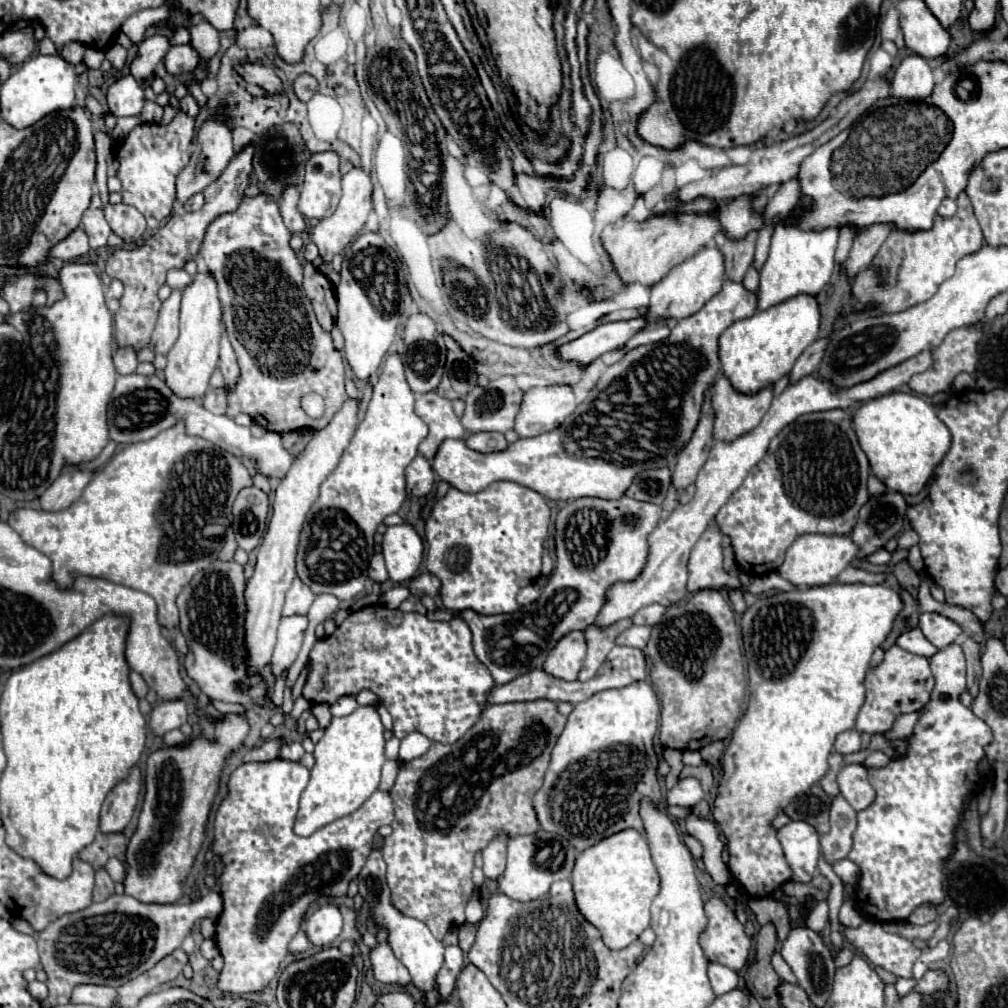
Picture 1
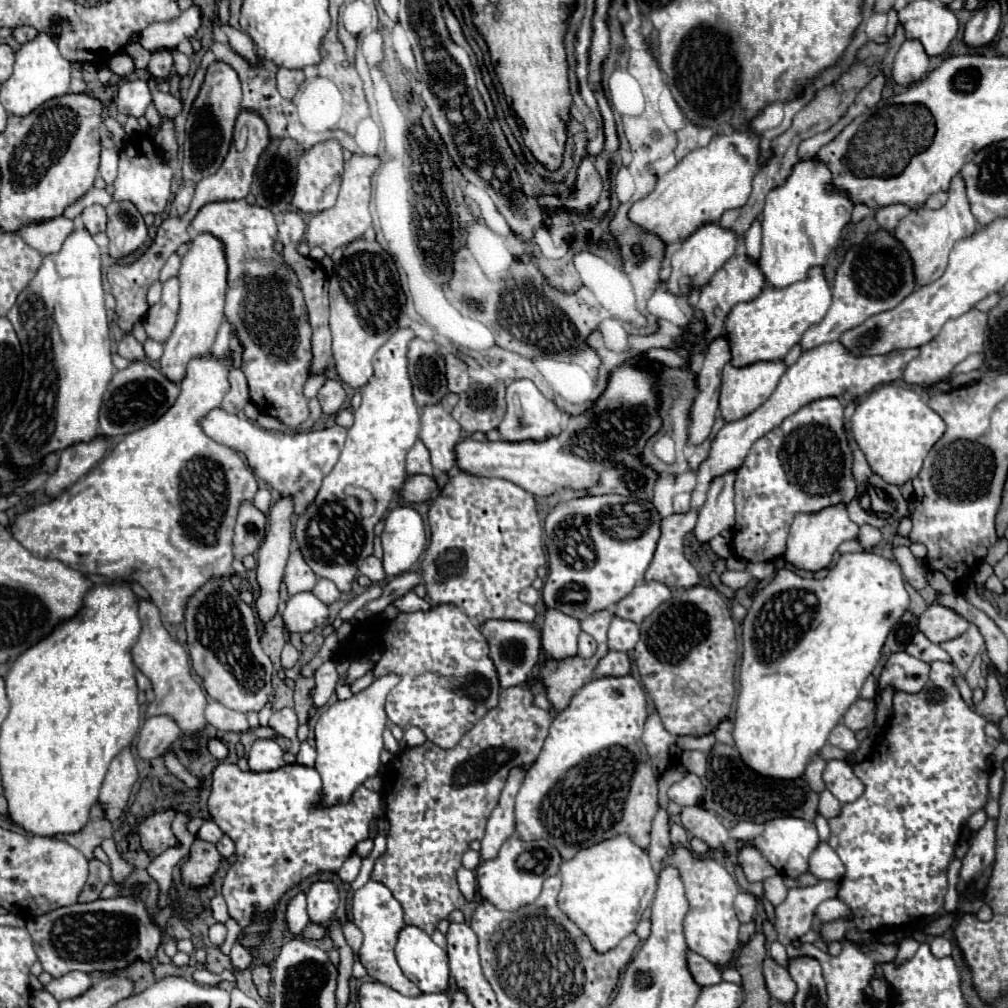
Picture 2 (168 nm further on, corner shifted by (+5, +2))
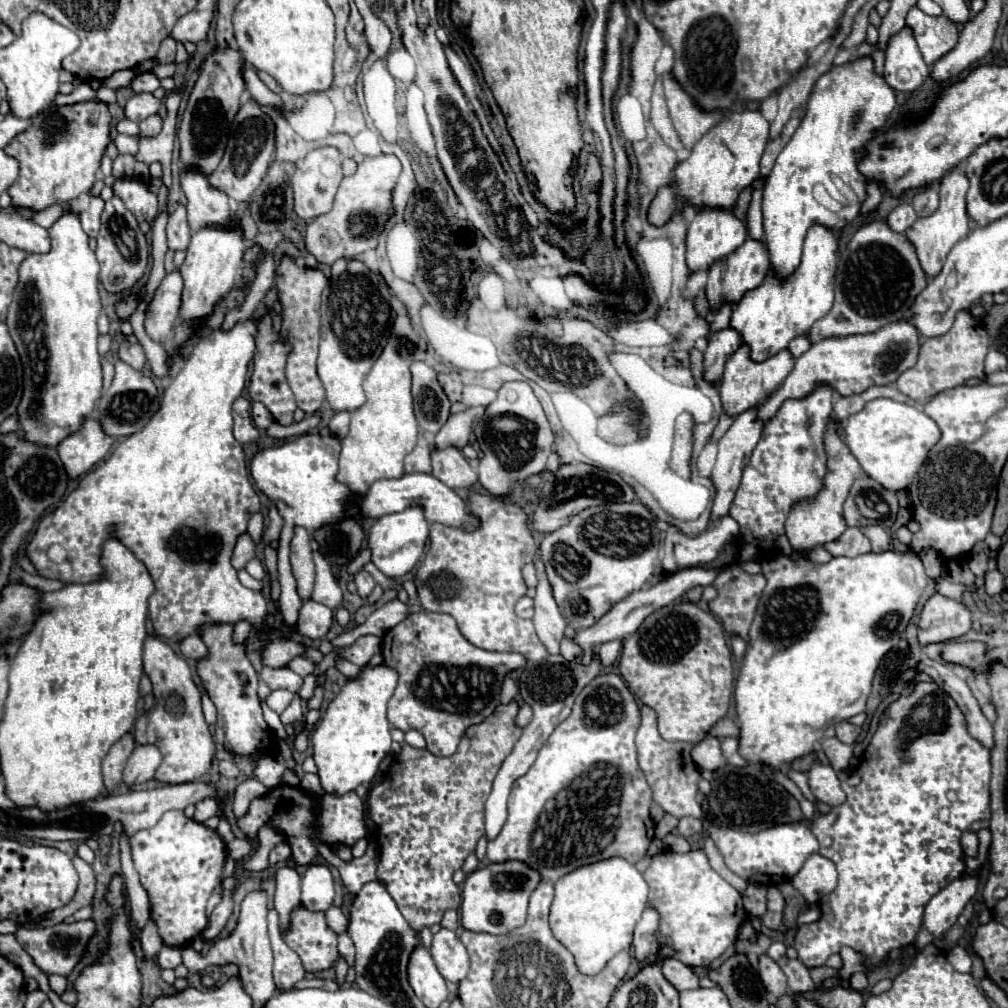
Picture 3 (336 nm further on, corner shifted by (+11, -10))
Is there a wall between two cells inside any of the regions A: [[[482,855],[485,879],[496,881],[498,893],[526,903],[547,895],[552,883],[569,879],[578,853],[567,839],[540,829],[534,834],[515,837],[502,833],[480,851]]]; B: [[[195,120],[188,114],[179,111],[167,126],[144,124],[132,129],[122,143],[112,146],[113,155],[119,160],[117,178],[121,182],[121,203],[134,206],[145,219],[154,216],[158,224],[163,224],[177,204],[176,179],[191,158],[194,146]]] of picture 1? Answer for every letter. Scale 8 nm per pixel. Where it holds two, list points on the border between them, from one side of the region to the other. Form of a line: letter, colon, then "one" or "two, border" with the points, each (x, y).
A: two, border (510, 836), (506, 846), (504, 869), (495, 880)
B: one

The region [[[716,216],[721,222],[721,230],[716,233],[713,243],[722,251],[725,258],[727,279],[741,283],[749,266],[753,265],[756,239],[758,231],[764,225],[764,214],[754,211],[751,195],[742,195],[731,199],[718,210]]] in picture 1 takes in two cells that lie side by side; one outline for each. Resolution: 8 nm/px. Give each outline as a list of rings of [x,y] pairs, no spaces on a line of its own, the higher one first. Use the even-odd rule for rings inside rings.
[[[751,195],[731,199],[716,216],[721,222],[721,230],[732,239],[744,238],[748,232],[754,229],[760,231],[764,225],[764,214],[754,211]]]
[[[722,230],[716,233],[713,243],[725,258],[727,279],[742,282],[749,266],[753,265],[758,231],[752,230],[741,239],[732,239]]]

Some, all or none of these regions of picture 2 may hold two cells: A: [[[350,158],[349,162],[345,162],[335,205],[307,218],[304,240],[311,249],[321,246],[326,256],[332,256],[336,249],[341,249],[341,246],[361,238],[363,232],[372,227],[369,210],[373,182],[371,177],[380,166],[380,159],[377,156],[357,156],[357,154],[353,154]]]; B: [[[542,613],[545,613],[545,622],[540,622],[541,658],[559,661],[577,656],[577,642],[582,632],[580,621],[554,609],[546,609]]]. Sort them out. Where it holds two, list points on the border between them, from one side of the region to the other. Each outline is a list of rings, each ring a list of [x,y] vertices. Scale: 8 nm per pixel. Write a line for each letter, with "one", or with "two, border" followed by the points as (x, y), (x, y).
A: one
B: one

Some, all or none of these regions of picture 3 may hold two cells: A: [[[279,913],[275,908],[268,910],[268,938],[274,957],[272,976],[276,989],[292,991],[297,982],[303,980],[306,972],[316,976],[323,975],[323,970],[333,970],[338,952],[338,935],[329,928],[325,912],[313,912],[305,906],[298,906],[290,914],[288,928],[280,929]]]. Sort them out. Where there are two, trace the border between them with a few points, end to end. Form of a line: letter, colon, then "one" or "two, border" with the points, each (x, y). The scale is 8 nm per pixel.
A: two, border (281, 930), (280, 935), (282, 939), (296, 953), (302, 963), (302, 967), (306, 971)

